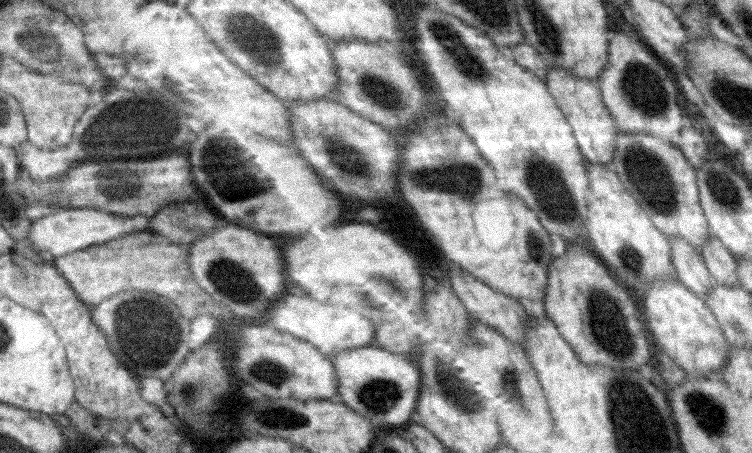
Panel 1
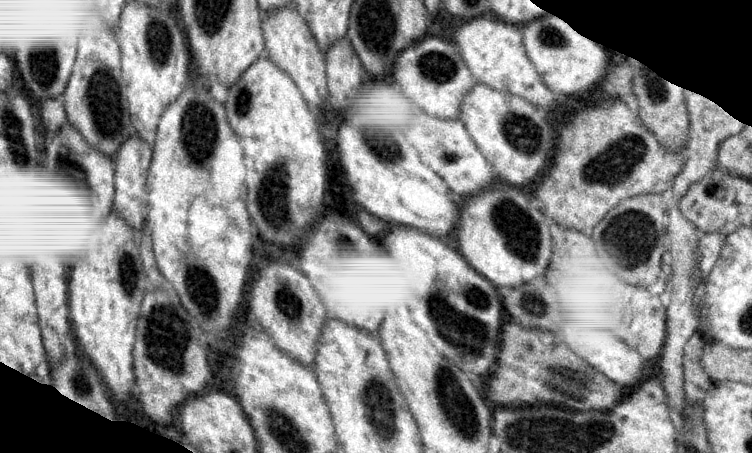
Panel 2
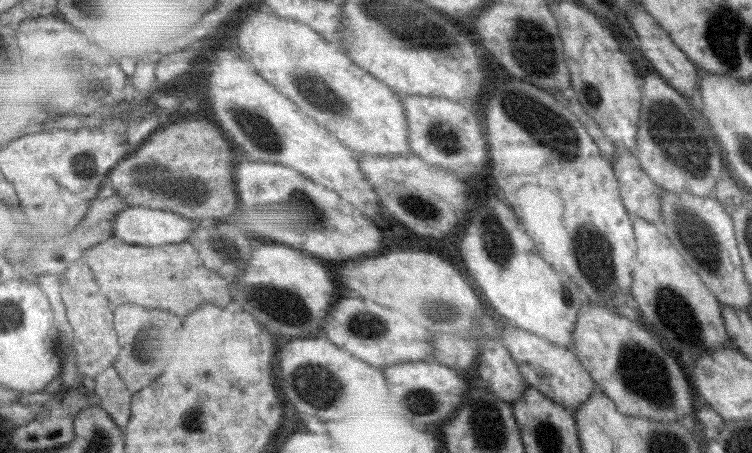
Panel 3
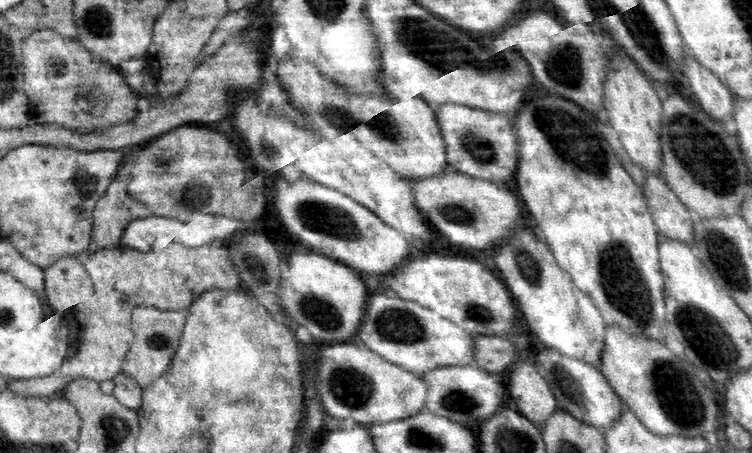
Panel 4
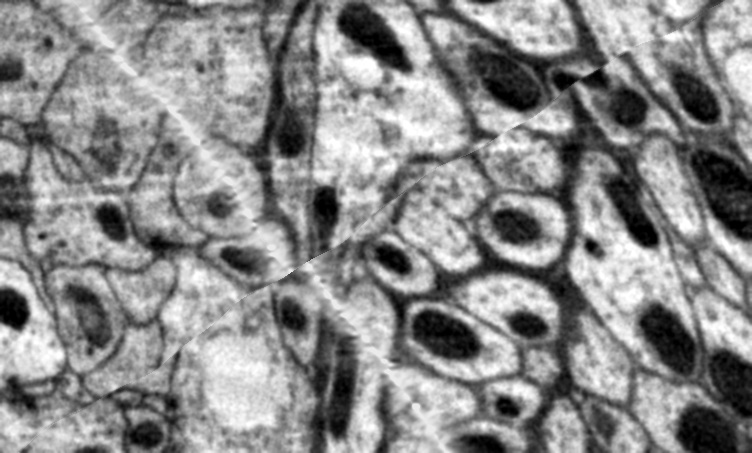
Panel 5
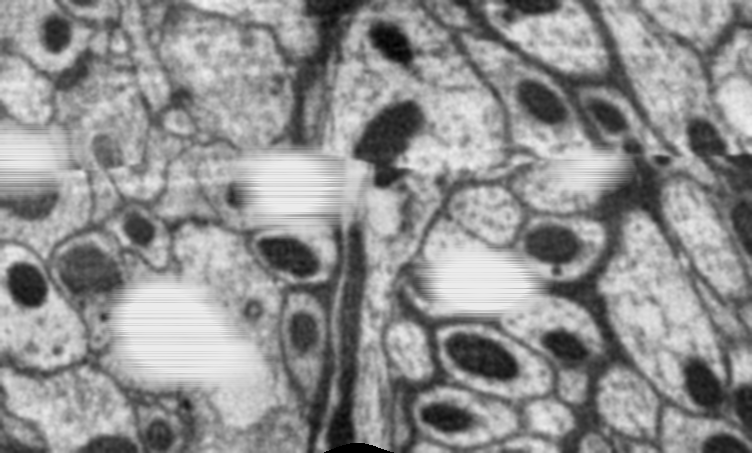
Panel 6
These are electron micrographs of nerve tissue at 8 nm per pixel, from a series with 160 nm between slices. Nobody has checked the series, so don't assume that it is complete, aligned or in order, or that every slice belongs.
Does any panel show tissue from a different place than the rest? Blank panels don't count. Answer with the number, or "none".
none

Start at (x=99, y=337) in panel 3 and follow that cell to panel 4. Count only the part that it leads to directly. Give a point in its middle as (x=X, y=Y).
(x=105, y=335)

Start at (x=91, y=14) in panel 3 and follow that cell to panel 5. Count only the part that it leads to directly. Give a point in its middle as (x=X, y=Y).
(x=126, y=25)

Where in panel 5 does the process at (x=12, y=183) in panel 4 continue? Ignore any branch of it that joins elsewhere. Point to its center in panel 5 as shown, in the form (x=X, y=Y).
(x=80, y=224)

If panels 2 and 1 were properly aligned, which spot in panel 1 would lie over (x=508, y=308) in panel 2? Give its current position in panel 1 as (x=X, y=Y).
(x=226, y=222)

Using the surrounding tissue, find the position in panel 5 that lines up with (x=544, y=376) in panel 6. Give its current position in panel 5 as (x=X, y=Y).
(x=535, y=365)

